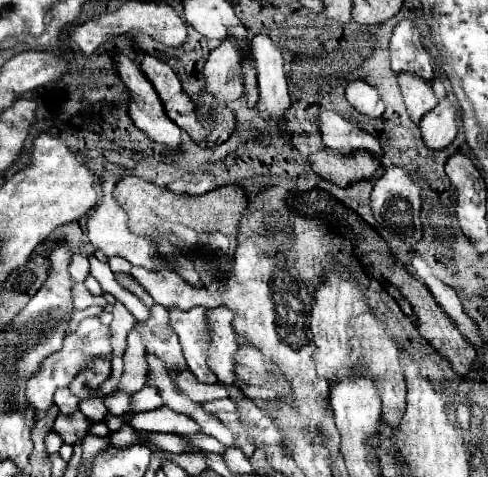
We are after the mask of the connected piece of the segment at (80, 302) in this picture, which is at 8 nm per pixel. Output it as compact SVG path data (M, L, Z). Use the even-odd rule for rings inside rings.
M75 283L73 285L73 305L75 309L87 309L91 305L107 305L107 299L103 295L89 293L83 283Z

